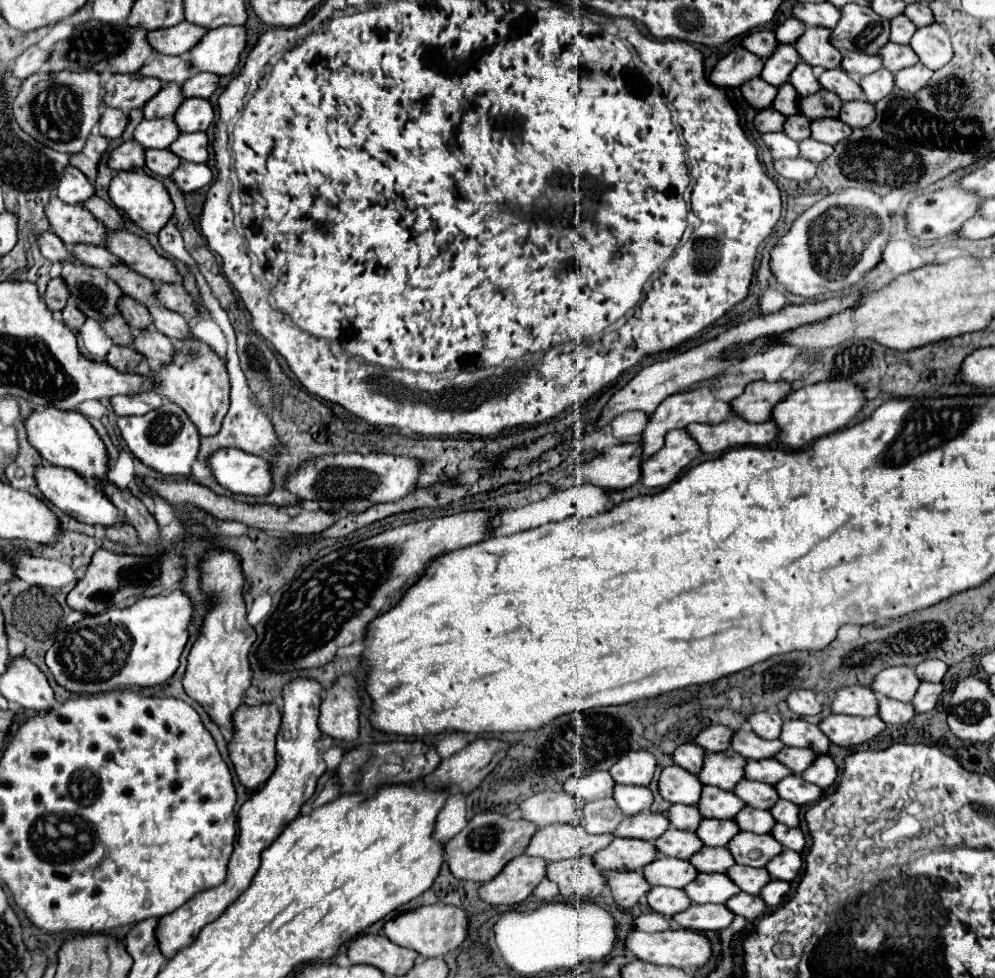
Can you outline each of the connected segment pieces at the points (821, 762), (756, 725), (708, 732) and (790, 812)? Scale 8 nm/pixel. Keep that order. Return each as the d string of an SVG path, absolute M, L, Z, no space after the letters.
M820 755L818 759L812 761L812 765L802 773L802 779L808 783L818 785L820 789L830 787L836 781L838 769L834 765L834 761L828 755Z
M762 711L762 713L752 713L748 717L750 729L760 735L762 739L778 739L780 727L782 727L782 717L778 711Z
M714 725L714 727L706 727L704 731L700 731L696 735L696 739L692 739L692 743L696 743L698 747L702 747L708 753L716 753L716 751L726 751L728 743L730 743L732 731L724 725Z
M778 799L774 803L774 807L770 809L770 813L778 823L784 823L788 827L798 827L798 805L788 803L784 799Z

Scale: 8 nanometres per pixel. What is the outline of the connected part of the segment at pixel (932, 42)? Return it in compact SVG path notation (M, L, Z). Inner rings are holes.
M932 23L932 25L918 29L914 33L914 37L910 39L910 47L916 51L920 63L932 71L944 67L954 55L950 35L938 23Z

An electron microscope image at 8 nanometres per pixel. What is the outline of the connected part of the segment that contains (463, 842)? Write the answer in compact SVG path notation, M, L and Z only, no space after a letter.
M480 813L474 815L468 825L448 841L446 853L448 853L448 867L456 879L468 879L476 883L486 883L494 879L504 865L522 855L524 847L530 843L530 837L534 835L536 825L524 823L524 819L508 819L506 815L498 813Z

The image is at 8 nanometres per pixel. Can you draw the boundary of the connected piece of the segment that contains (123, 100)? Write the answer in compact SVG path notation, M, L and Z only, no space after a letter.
M112 75L104 83L102 103L106 107L130 111L140 109L162 89L158 79L144 79L142 75Z

